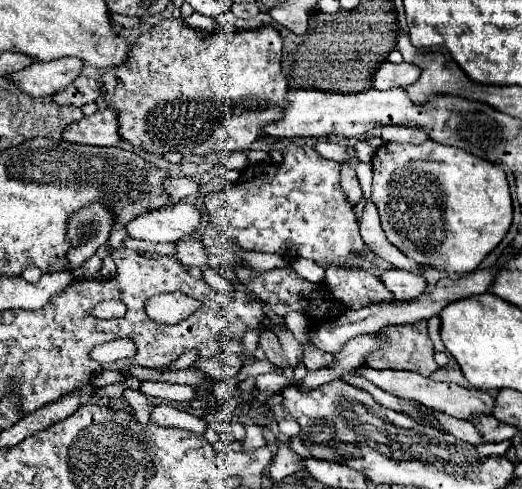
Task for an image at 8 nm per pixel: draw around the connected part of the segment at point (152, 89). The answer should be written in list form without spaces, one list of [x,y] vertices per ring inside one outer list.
[[[180,18],[162,20],[144,32],[130,50],[130,62],[102,74],[104,98],[118,112],[118,132],[134,148],[162,156],[170,150],[182,156],[206,156],[224,150],[250,150],[250,144],[262,136],[264,122],[282,118],[288,82],[280,68],[282,38],[274,28],[256,30],[214,30],[202,32],[186,26]]]

